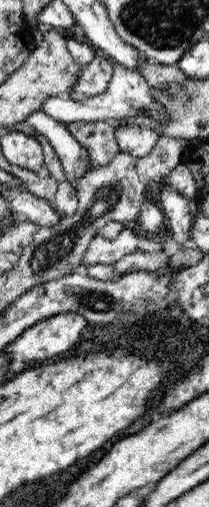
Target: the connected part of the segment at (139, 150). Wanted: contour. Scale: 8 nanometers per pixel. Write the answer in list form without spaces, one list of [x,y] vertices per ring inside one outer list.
[[[126,121],[115,128],[115,137],[121,153],[144,157],[153,150],[159,134],[148,126],[129,124]]]

